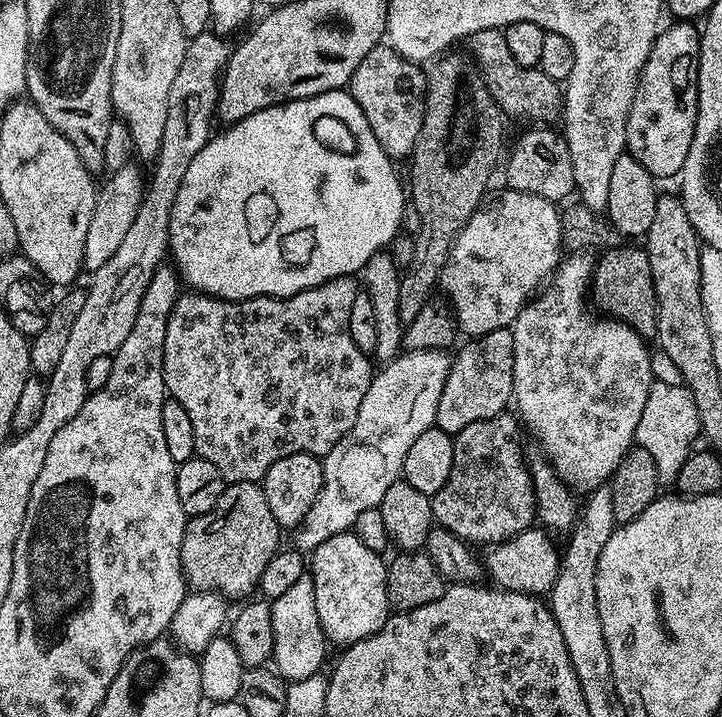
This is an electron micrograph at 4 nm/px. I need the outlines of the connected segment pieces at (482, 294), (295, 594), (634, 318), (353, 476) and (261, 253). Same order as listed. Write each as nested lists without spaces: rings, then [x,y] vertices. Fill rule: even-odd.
[[[509,187],[503,191],[497,196],[489,195],[466,222],[450,250],[446,266],[440,272],[439,287],[444,287],[448,295],[447,303],[457,329],[463,335],[465,332],[468,338],[485,336],[499,328],[511,328],[530,297],[551,277],[562,259],[561,209],[538,194],[526,194]]]
[[[305,574],[294,582],[294,586],[282,593],[282,598],[271,601],[270,622],[274,622],[274,650],[271,663],[275,671],[291,682],[310,678],[321,671],[324,664],[326,641],[324,631],[318,622],[318,609],[314,607],[314,582]]]
[[[609,247],[601,255],[605,256],[595,261],[590,285],[591,299],[604,311],[601,313],[629,324],[645,338],[653,337],[656,332],[656,295],[654,278],[650,274],[650,258],[643,247],[616,247]]]
[[[439,348],[404,350],[373,375],[366,398],[362,398],[362,406],[358,406],[354,426],[350,426],[334,450],[322,457],[322,490],[318,490],[310,514],[306,514],[302,527],[295,533],[297,549],[311,554],[326,538],[355,529],[362,510],[380,507],[382,494],[390,490],[395,480],[401,479],[406,450],[410,450],[418,434],[435,425],[438,398],[442,396],[451,365],[452,356]]]
[[[335,88],[310,98],[289,100],[287,104],[275,104],[273,108],[258,110],[246,119],[239,120],[237,124],[229,124],[223,130],[217,131],[211,140],[194,154],[194,162],[186,169],[186,178],[182,178],[182,186],[178,186],[178,194],[170,210],[170,224],[168,226],[168,247],[174,267],[180,273],[181,281],[189,289],[205,292],[207,296],[217,296],[223,300],[249,300],[255,296],[293,296],[307,288],[325,284],[330,278],[351,276],[359,273],[361,268],[370,262],[380,252],[385,251],[396,239],[401,231],[400,223],[404,220],[406,212],[406,188],[400,185],[400,176],[396,173],[393,157],[382,150],[378,138],[374,138],[374,130],[363,122],[351,125],[352,133],[356,139],[356,151],[352,154],[338,154],[332,152],[318,138],[314,138],[314,122],[318,118],[333,115],[336,108],[356,108],[351,91],[344,88]]]

